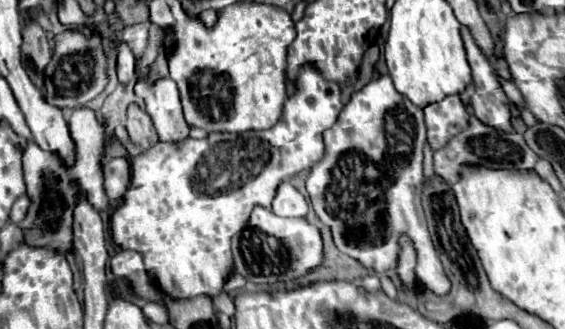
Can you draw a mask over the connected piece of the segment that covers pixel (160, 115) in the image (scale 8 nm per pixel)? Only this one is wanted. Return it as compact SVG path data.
M138 78L136 86L134 86L134 94L146 102L146 112L152 116L152 122L154 122L156 132L158 132L162 142L188 138L190 126L186 124L184 114L182 114L182 104L180 104L178 88L176 88L176 84L170 78L156 78L154 82L150 82L148 78Z

